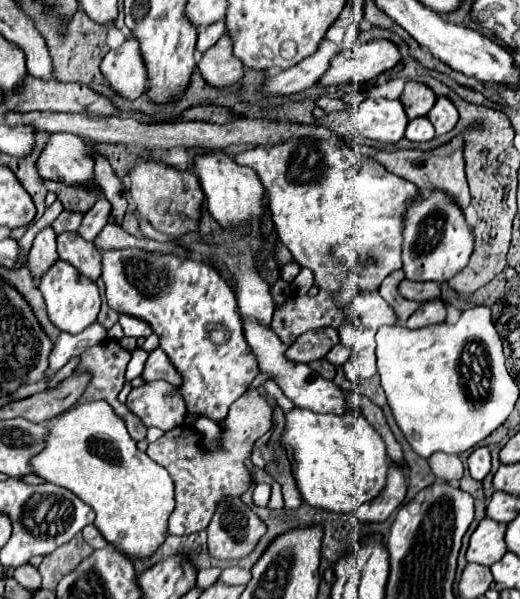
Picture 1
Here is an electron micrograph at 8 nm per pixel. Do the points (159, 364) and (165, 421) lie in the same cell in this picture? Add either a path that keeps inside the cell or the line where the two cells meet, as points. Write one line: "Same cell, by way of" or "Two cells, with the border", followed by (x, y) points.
Two cells, with the border (145, 382), (152, 382), (153, 380), (166, 380), (167, 382), (169, 382), (169, 384), (174, 384), (175, 386), (179, 387)

